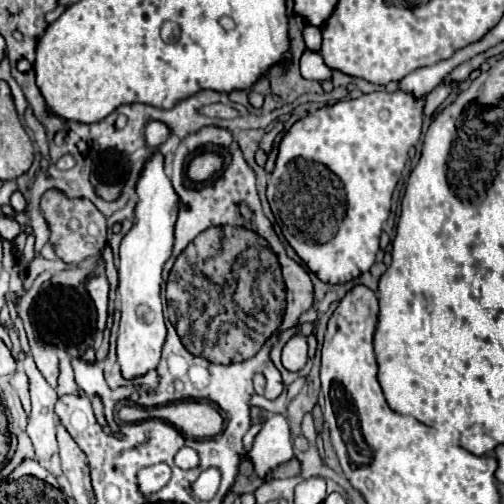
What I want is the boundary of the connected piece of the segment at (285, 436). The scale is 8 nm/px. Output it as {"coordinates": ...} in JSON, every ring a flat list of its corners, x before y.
{"coordinates":[[275,414,261,426,247,456,253,462,255,474,259,478,265,478,273,468,293,458,291,434,285,416]]}

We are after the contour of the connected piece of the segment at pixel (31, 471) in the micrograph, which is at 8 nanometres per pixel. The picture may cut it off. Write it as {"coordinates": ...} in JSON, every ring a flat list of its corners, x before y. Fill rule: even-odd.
{"coordinates":[[24,460,8,477,11,480,18,480,25,476,35,476,53,486,53,475,34,460]]}

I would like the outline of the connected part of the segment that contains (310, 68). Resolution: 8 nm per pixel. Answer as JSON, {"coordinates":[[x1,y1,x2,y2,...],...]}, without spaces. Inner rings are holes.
{"coordinates":[[305,48,303,56,299,60,299,66,301,66,303,78,309,78,309,80,329,80,331,78,331,70,325,66,321,54,313,52,309,48]]}

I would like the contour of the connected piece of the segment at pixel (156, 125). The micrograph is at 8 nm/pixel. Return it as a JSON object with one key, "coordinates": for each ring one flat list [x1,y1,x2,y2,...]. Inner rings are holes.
{"coordinates":[[149,122,145,126,145,138,147,138,147,146,157,150,157,146,169,138,169,128,163,122]]}

